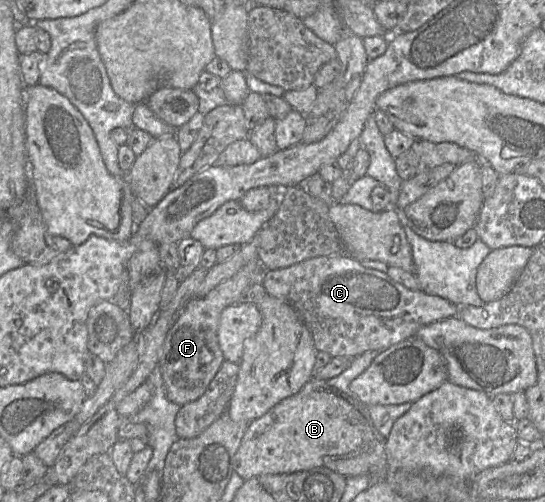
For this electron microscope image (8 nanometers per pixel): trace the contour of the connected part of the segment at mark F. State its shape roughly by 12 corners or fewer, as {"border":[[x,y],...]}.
{"border":[[252,260],[187,302],[159,366],[170,401],[205,393],[225,360],[221,313],[268,270]]}

